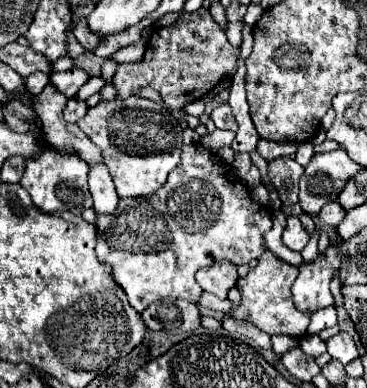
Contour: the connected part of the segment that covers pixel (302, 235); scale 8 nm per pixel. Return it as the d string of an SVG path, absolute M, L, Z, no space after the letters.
M287 217L287 227L285 227L285 239L283 243L293 249L293 251L303 251L303 247L309 241L309 233L303 227L303 223L299 221L299 217Z

